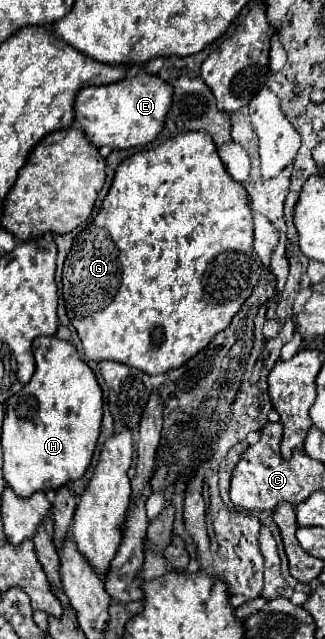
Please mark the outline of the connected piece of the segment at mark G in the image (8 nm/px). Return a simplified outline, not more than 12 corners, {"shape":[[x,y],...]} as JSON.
{"shape":[[210,134],[116,168],[62,270],[86,360],[186,364],[260,278]]}

